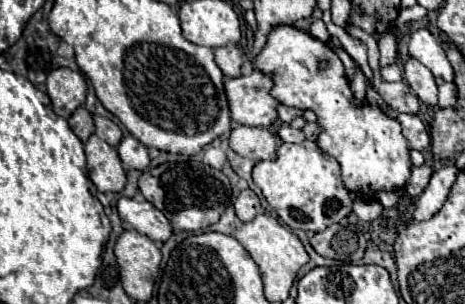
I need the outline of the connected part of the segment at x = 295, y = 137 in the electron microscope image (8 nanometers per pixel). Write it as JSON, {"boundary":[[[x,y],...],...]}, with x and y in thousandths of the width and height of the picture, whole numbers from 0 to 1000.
{"boundary":[[[609,411],[600,424],[600,451],[604,451],[604,464],[617,464],[617,470],[652,470],[656,464],[652,431],[647,424],[630,424],[622,411]]]}

